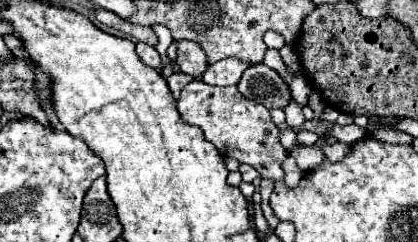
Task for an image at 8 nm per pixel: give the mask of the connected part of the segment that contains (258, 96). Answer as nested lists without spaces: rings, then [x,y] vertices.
[[[264,63],[252,65],[248,71],[244,71],[238,83],[238,91],[268,109],[284,109],[290,101],[288,85],[274,69],[266,67]]]

